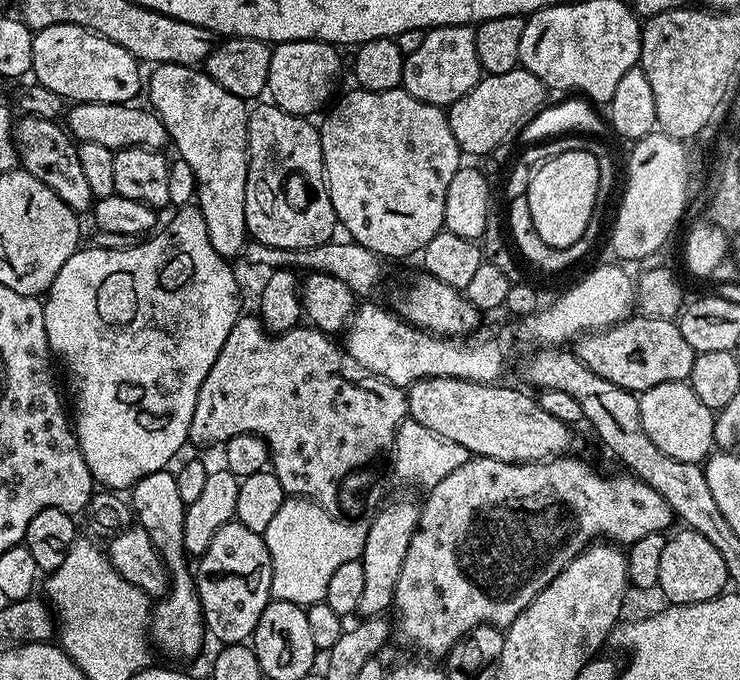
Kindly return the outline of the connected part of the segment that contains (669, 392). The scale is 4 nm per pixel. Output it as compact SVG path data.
M666 382L639 393L639 398L642 426L646 434L650 434L650 442L654 442L658 450L682 462L703 461L713 451L712 435L716 425L714 412L702 402L698 402L698 394L694 394L691 384Z

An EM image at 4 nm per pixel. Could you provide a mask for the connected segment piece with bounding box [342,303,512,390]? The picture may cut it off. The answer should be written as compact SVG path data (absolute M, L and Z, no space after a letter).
M361 303L352 317L346 335L342 340L343 347L348 349L350 358L366 370L384 376L386 382L407 390L414 382L426 378L458 378L459 380L473 380L476 384L490 384L501 379L504 367L512 356L512 336L508 332L491 332L487 326L471 333L467 338L453 338L450 336L436 336L432 332L424 332L413 324L407 324L396 315L395 311L383 308L380 304Z

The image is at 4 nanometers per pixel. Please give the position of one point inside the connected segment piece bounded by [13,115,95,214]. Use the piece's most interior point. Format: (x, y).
(51, 154)

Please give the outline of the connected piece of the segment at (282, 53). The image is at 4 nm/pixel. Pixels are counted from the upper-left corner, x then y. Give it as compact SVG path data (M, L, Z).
M319 40L281 41L272 48L267 91L271 101L295 116L307 117L320 109L337 88L342 76L339 49Z

